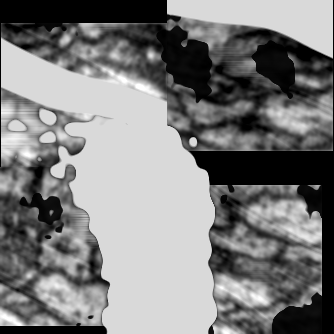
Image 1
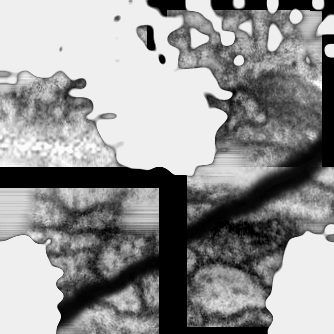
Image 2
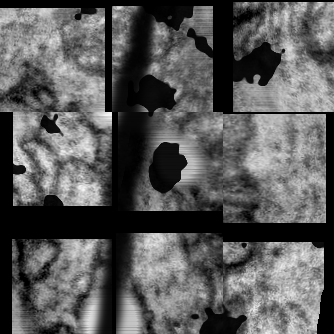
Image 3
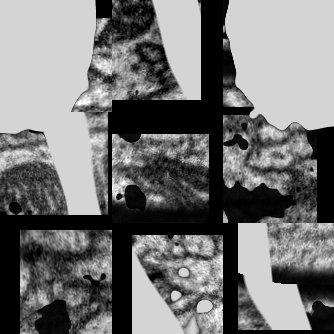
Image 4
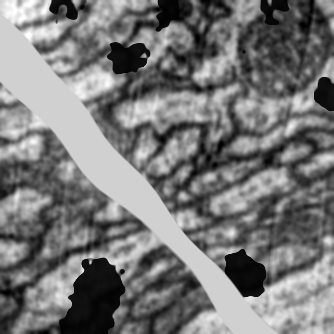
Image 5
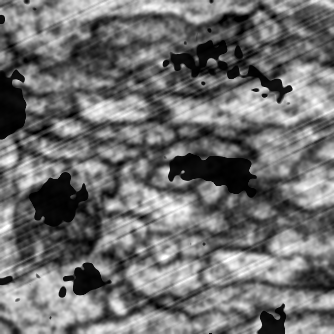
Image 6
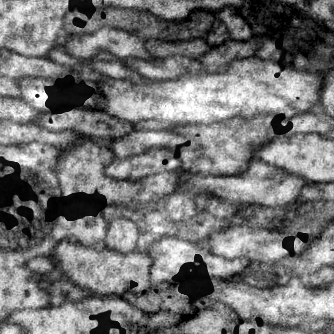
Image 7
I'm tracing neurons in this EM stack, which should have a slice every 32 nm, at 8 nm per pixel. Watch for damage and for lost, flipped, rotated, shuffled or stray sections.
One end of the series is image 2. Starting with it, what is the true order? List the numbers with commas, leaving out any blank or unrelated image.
2, 1, 7, 4, 6, 5, 3

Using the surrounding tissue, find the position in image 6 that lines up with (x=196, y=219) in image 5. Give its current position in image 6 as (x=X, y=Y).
(x=183, y=106)

